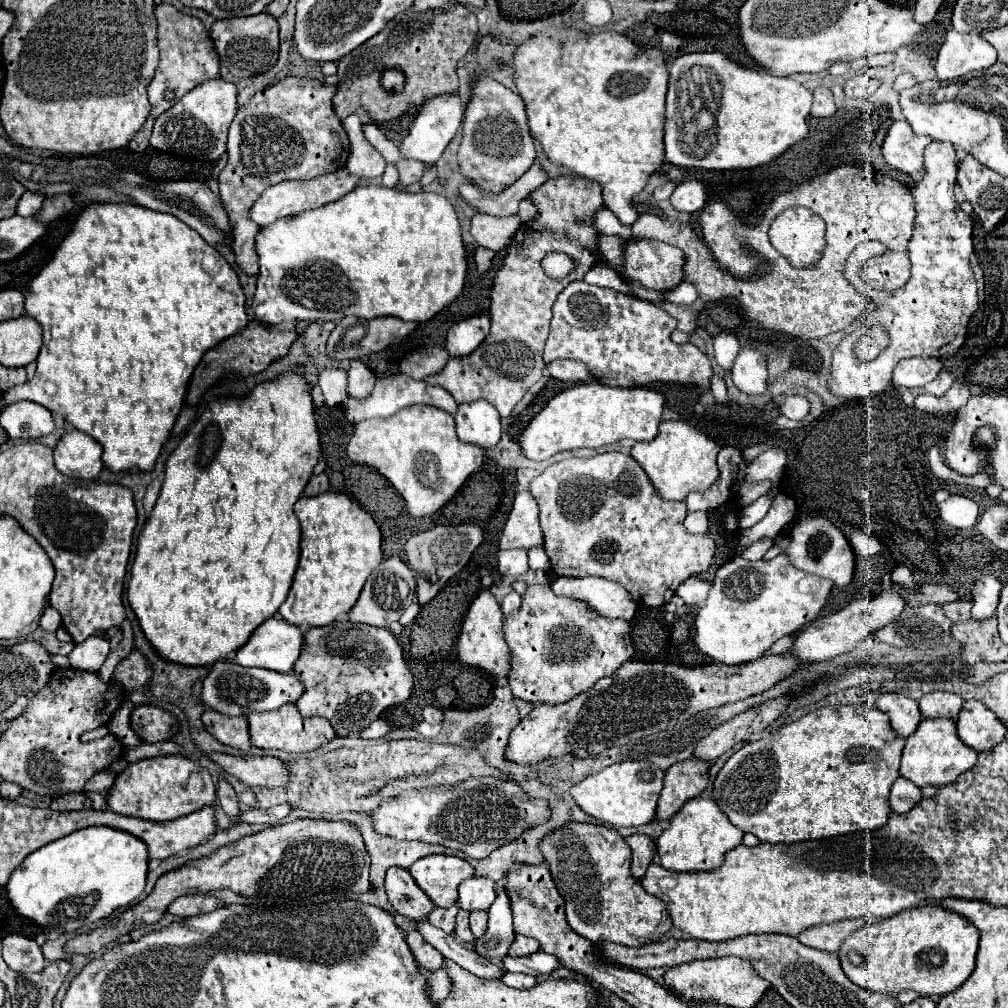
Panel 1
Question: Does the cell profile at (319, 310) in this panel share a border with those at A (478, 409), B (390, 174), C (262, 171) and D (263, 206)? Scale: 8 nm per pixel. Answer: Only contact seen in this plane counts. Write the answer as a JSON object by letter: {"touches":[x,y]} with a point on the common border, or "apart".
{"A":"apart","B":{"touches":[387,186]},"C":{"touches":[256,250]},"D":{"touches":[312,208]}}

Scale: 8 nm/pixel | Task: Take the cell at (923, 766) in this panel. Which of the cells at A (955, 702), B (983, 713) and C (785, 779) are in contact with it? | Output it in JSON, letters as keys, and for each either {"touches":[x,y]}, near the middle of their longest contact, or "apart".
{"A":{"touches":[940,716]},"B":{"touches":[962,740]},"C":{"touches":[900,758]}}

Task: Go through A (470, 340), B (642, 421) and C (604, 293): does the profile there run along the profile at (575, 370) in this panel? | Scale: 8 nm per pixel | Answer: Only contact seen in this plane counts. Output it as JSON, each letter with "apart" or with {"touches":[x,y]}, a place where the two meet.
{"A":"apart","B":{"touches":[584,381]},"C":{"touches":[574,360]}}

